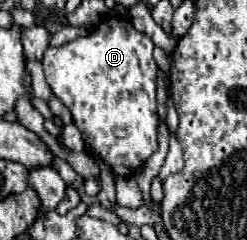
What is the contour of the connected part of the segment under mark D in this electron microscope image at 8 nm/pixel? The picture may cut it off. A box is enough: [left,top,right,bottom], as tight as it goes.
[41,17,159,177]

